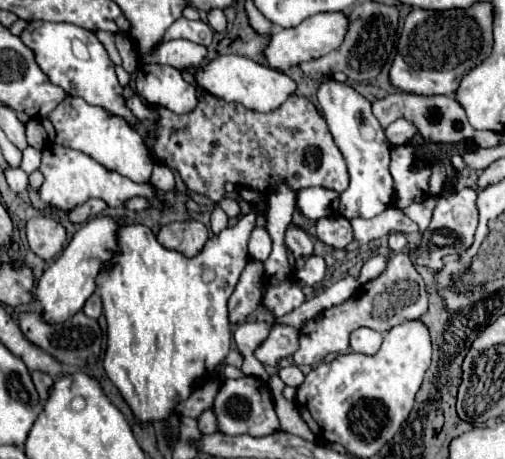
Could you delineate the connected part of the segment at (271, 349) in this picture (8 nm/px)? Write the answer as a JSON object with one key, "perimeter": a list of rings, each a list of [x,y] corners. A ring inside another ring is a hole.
{"perimeter":[[[275,325],[271,335],[255,349],[255,357],[263,365],[277,365],[279,359],[291,357],[299,347],[299,331],[287,329],[287,325]]]}

